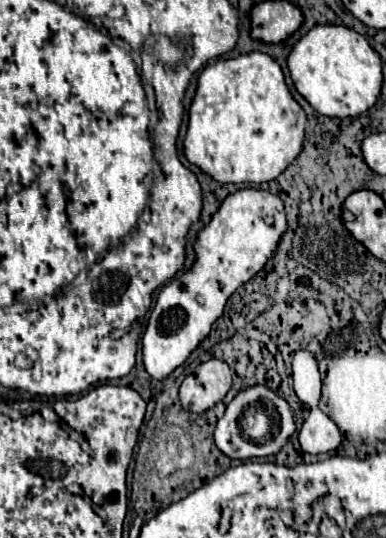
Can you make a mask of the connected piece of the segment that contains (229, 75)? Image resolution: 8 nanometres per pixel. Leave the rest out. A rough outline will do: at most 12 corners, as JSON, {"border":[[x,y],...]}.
{"border":[[262,52],[208,64],[184,136],[222,184],[298,156],[306,112]]}

